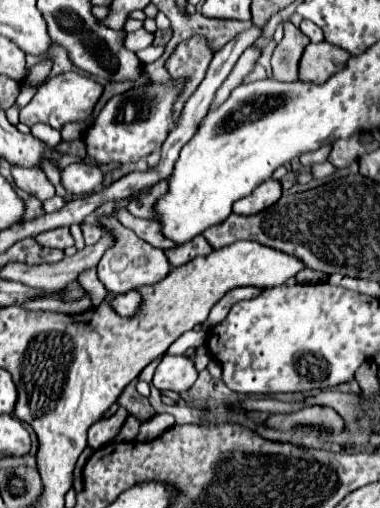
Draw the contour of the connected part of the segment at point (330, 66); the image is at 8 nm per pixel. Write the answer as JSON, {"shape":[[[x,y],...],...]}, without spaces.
{"shape":[[[325,40],[319,44],[307,44],[299,60],[299,78],[323,82],[327,80],[327,76],[339,72],[339,68],[345,66],[349,56],[351,54],[347,50],[333,46]]]}

